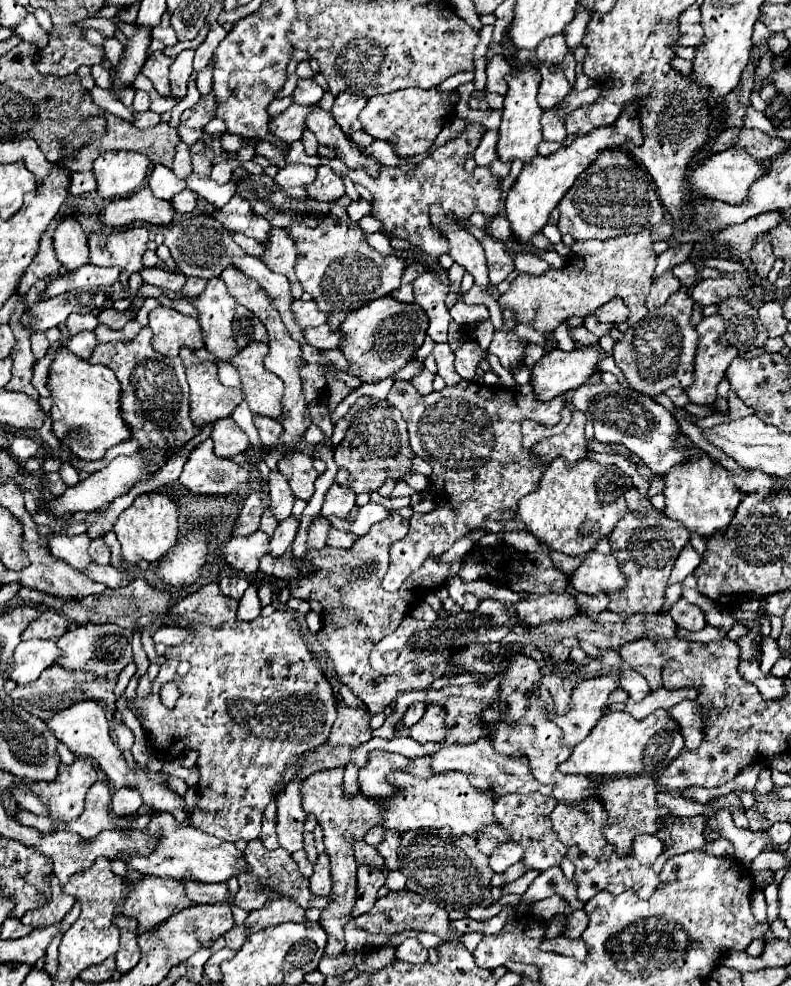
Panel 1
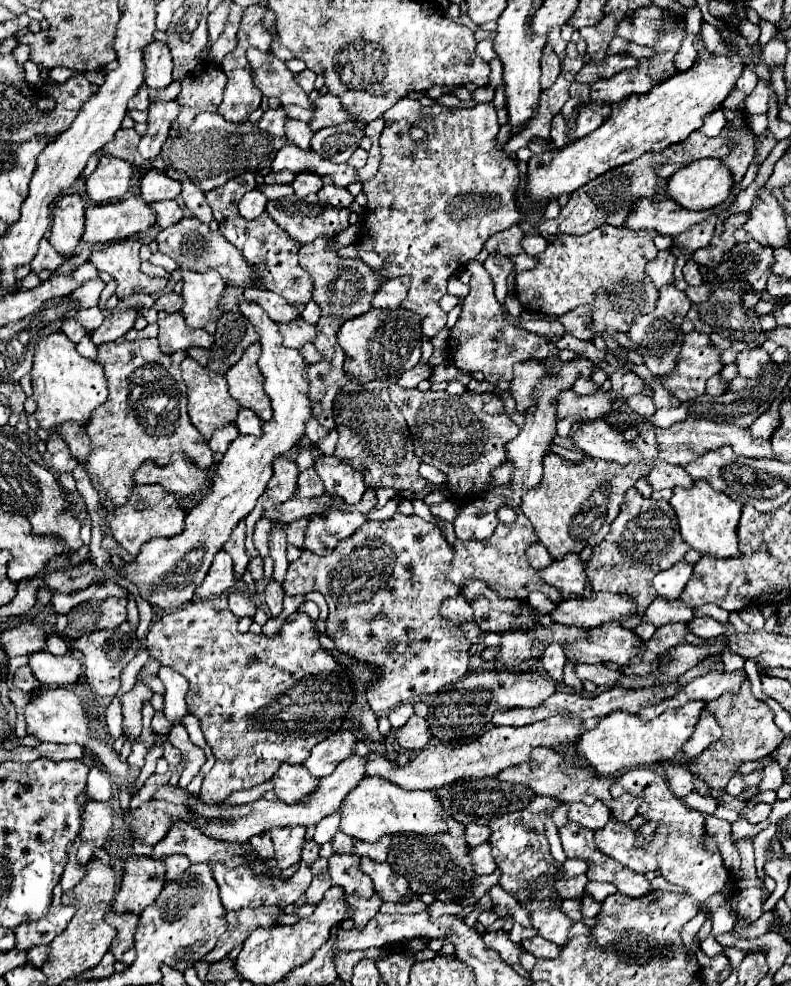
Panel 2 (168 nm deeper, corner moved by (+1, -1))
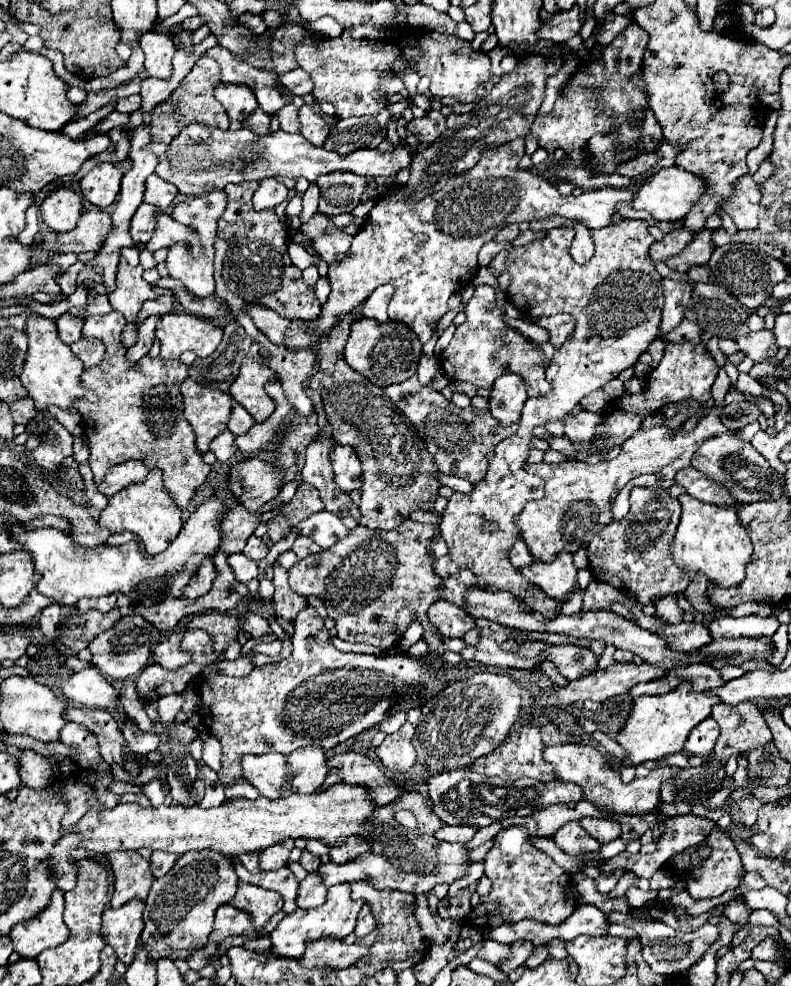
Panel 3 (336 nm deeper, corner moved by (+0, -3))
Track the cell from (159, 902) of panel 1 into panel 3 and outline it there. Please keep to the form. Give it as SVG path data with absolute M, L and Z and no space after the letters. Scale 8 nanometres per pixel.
M133 850L109 852L107 860L115 876L115 884L113 884L115 890L109 902L111 908L121 908L125 902L133 900L135 896L145 900L149 894L151 882L155 880L149 870L149 862Z

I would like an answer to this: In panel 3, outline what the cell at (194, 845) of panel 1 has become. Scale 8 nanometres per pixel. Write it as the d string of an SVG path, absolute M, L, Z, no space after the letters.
M246 882L238 884L237 892L233 900L229 902L233 908L239 908L251 916L251 922L255 928L261 928L275 912L281 910L283 900L271 890L255 888Z

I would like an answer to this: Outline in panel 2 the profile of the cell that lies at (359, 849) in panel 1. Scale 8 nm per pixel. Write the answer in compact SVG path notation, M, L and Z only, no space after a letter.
M362 856L360 858L360 870L372 878L374 890L386 902L398 902L402 896L412 894L412 890L408 888L408 880L404 876L396 874L388 862L376 864L368 856Z

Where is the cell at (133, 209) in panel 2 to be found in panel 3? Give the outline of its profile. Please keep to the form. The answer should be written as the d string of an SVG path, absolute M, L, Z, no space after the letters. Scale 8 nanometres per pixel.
M85 210L79 218L79 224L71 232L51 234L41 242L41 250L47 254L81 254L81 252L99 252L103 238L111 230L109 214L103 210Z

